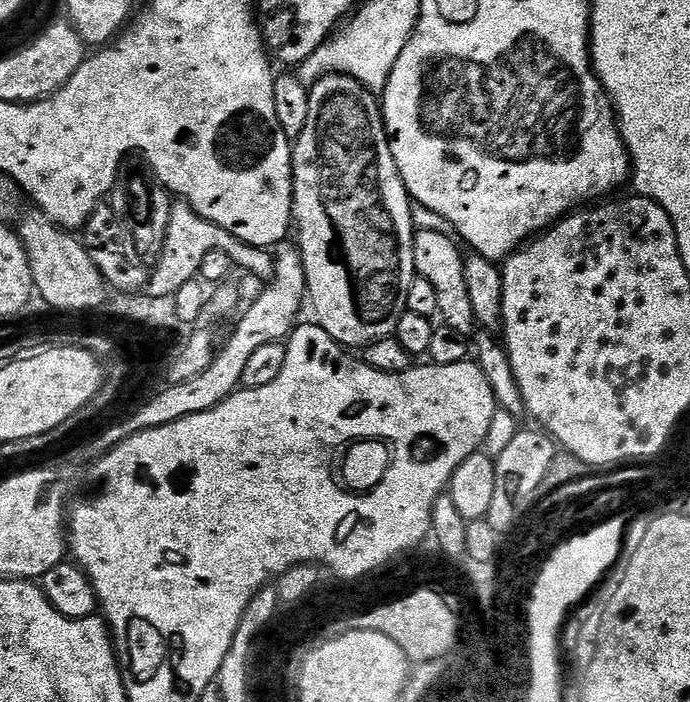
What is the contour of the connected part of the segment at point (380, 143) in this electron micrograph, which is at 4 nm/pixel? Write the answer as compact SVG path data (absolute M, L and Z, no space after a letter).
M333 74L325 76L323 80L317 80L315 84L311 85L308 97L310 98L310 110L306 114L306 126L302 126L302 134L298 134L298 138L291 145L290 159L292 161L292 214L295 231L300 231L298 249L304 263L307 291L310 293L310 306L312 302L312 308L316 311L315 323L324 328L326 334L330 334L330 338L334 338L344 345L345 349L363 350L374 342L389 339L395 333L400 319L408 311L408 291L417 278L414 266L414 246L412 245L414 235L412 209L414 204L398 174L394 154L390 154L381 101L354 78L343 74Z

